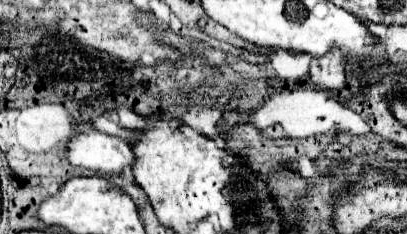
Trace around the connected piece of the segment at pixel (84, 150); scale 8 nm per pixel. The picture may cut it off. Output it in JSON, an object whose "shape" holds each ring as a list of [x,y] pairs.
{"shape":[[[99,130],[77,132],[69,140],[65,156],[73,166],[97,170],[97,174],[107,178],[121,176],[123,166],[133,164],[131,146],[123,138],[109,136]]]}

